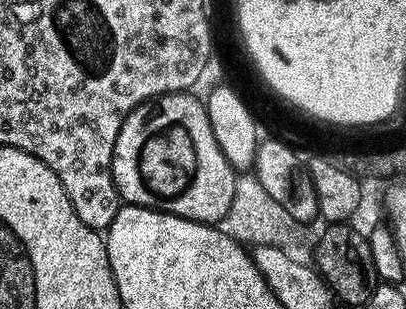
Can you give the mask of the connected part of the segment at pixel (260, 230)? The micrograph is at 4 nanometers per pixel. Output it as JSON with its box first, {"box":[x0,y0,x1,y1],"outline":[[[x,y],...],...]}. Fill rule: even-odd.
{"box":[216,171,314,266],"outline":[[[244,171],[237,174],[234,179],[232,202],[224,218],[218,221],[216,228],[221,234],[241,243],[246,247],[270,245],[282,249],[291,260],[305,266],[314,265],[313,242],[308,241],[307,226],[290,215],[274,199],[264,191],[258,178],[253,172]]]}

